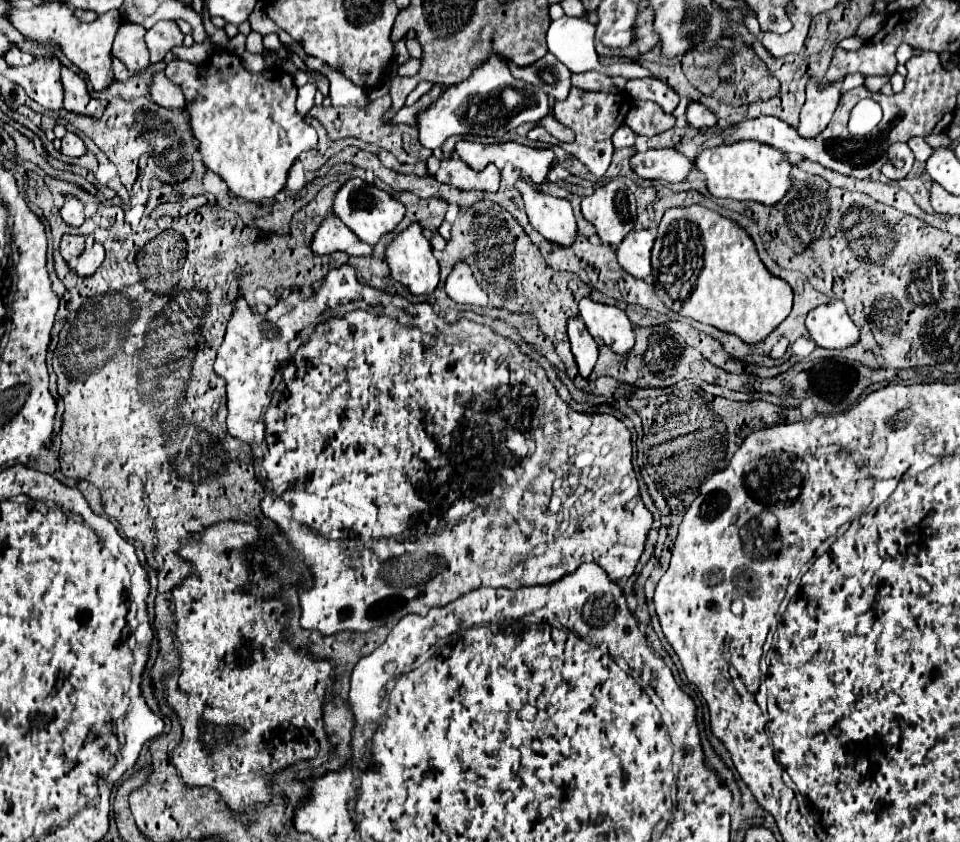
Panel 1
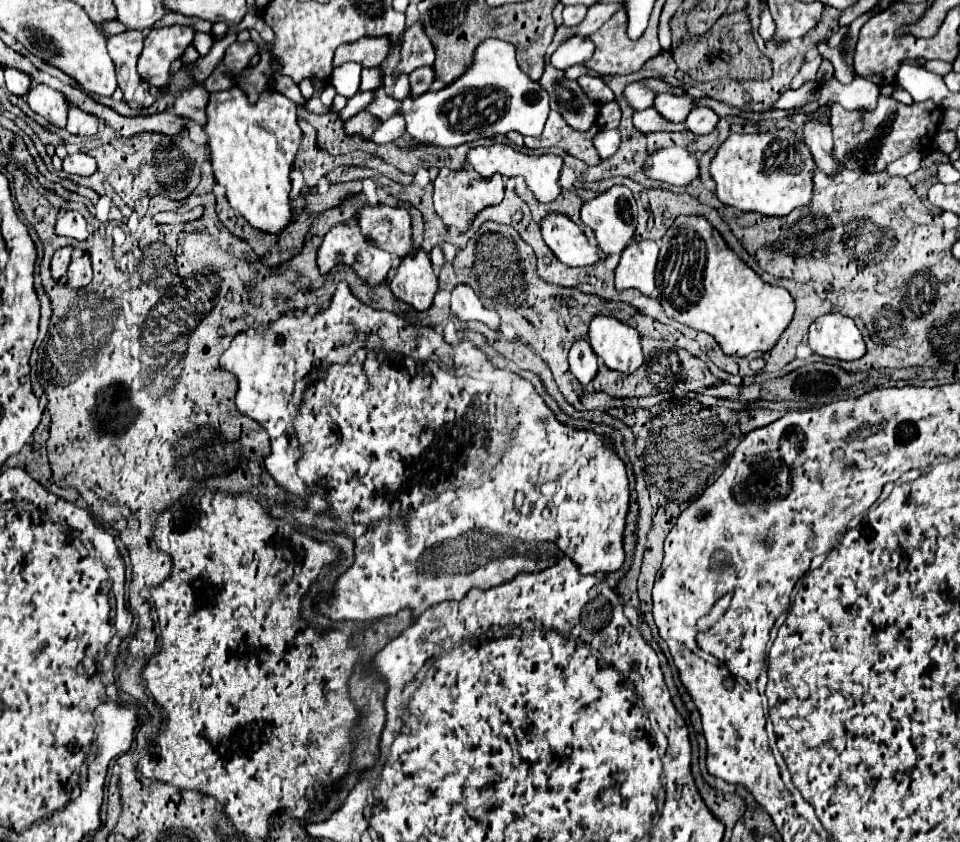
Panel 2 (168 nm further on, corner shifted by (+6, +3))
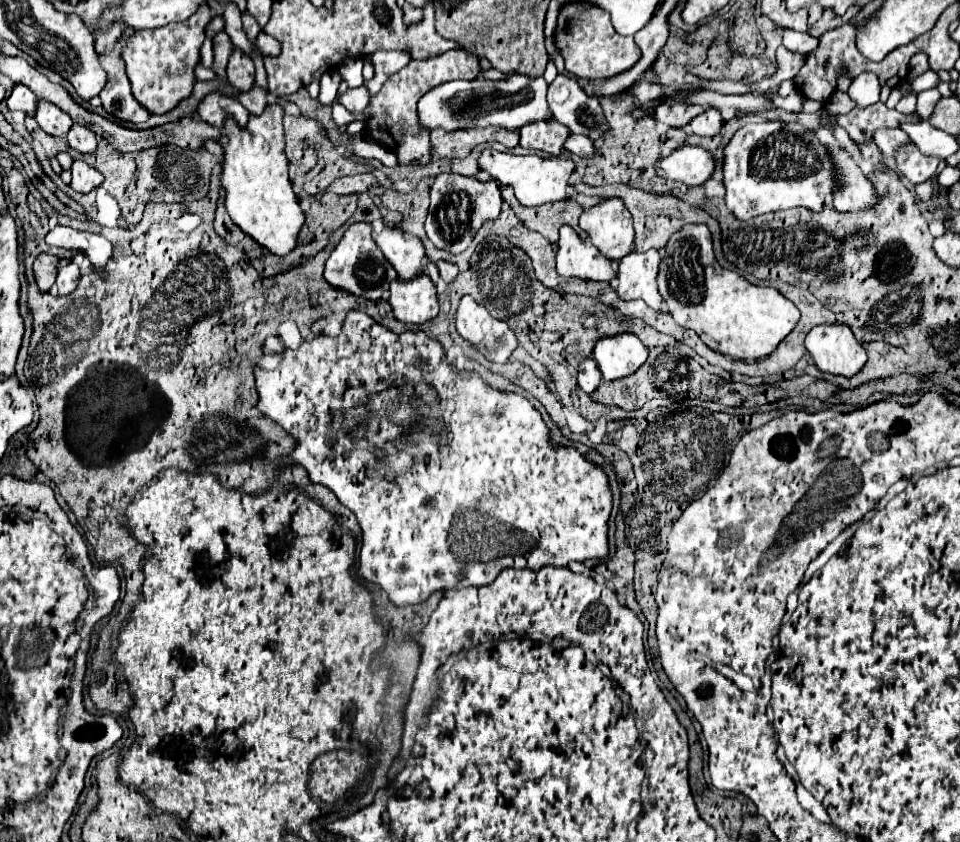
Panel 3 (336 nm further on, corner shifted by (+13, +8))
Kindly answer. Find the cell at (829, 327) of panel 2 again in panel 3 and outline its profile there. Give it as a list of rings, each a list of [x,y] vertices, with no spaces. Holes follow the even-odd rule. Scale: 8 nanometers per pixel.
[[[818,324],[806,336],[806,350],[822,372],[854,376],[866,362],[866,350],[846,324]]]

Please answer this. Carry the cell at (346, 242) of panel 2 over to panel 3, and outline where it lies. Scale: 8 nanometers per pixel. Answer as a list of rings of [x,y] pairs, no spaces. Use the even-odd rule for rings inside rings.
[[[354,222],[344,232],[336,248],[330,252],[324,266],[324,278],[328,280],[328,284],[336,288],[344,288],[350,294],[362,296],[366,300],[380,300],[384,298],[384,292],[388,292],[390,280],[394,280],[398,274],[390,266],[390,262],[382,256],[380,248],[374,244],[370,234],[372,234],[372,226],[368,222]]]

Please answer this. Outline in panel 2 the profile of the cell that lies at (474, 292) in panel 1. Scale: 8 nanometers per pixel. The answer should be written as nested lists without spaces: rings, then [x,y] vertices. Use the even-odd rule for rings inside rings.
[[[459,285],[451,293],[451,313],[459,321],[481,321],[489,325],[493,331],[501,329],[499,315],[495,311],[487,311],[475,291],[469,285]]]

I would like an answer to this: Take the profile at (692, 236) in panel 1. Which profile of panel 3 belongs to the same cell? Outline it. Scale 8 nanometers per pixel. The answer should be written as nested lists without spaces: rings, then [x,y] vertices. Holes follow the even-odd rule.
[[[684,224],[678,232],[674,232],[664,248],[664,258],[660,260],[658,270],[658,290],[668,306],[668,314],[682,326],[694,330],[702,342],[714,352],[728,354],[734,360],[752,362],[768,356],[776,346],[792,332],[798,322],[798,308],[786,296],[782,296],[776,288],[754,286],[746,278],[738,276],[732,270],[724,270],[712,250],[712,236],[704,224]]]

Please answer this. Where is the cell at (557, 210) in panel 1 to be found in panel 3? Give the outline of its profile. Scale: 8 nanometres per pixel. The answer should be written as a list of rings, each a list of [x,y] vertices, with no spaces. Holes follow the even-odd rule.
[[[568,224],[560,226],[556,270],[562,276],[584,278],[584,280],[610,282],[616,276],[616,272],[610,268],[610,262],[590,242],[582,240],[576,234],[576,230]]]

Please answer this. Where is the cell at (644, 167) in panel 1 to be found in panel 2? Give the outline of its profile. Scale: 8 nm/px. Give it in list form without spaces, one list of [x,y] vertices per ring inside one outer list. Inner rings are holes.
[[[683,147],[659,149],[647,159],[645,175],[669,185],[689,185],[699,177],[699,161]]]

